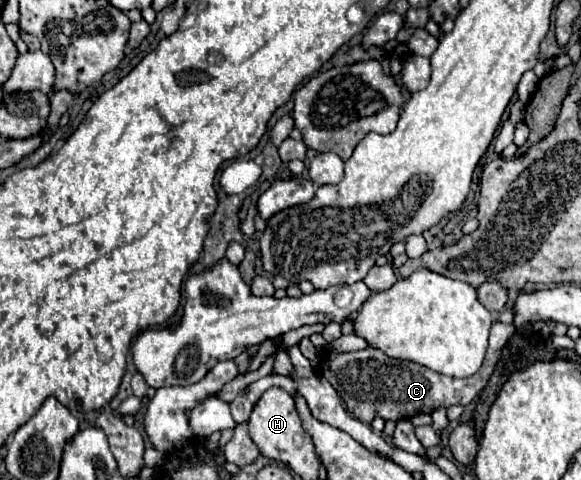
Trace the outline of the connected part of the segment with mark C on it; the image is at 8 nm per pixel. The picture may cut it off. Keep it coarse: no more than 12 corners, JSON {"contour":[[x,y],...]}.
{"contour":[[496,321],[466,379],[376,347],[330,353],[322,373],[356,419],[468,405],[516,333]]}

